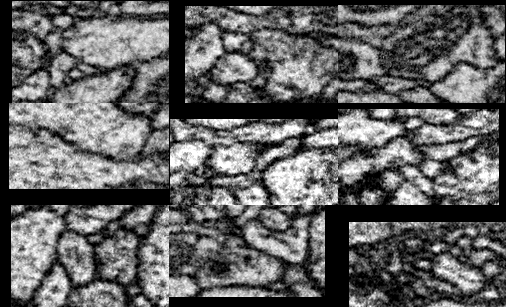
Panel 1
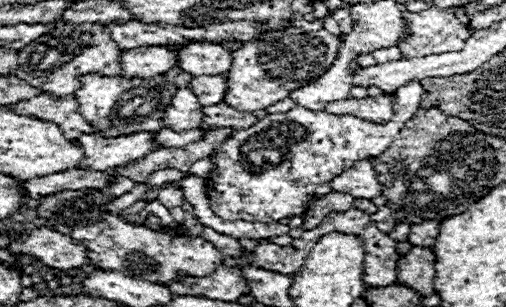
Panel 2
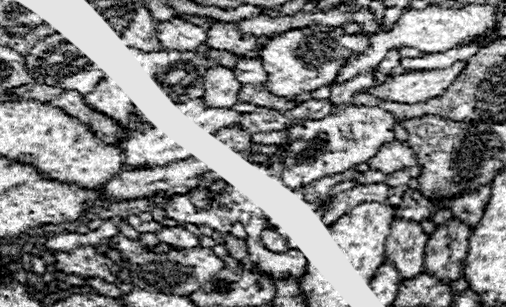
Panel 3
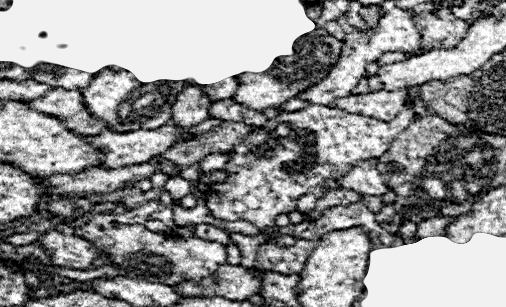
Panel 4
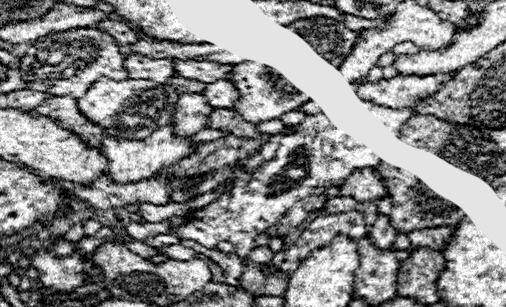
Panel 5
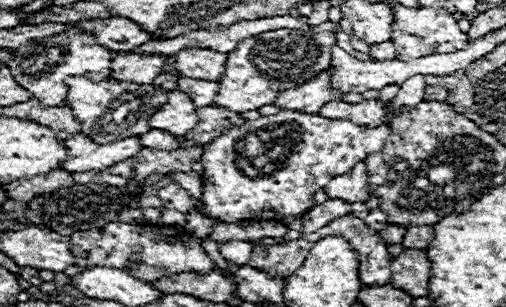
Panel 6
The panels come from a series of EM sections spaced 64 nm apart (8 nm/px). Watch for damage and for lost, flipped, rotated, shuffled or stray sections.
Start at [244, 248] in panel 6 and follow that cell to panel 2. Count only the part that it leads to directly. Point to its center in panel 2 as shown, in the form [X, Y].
[230, 248]

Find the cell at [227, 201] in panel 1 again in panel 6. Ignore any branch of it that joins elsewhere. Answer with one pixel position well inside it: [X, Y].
[177, 117]

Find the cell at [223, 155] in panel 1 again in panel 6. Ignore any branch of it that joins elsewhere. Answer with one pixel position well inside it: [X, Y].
[203, 65]

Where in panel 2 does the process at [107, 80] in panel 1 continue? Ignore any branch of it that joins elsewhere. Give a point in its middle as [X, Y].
[376, 109]

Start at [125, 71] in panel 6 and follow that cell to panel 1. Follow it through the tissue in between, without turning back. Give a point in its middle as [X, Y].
[184, 156]

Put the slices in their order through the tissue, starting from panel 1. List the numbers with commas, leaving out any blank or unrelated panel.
1, 3, 5, 4, 2, 6

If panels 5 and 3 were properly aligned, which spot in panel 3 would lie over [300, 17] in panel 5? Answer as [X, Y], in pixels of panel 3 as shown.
[291, 26]

